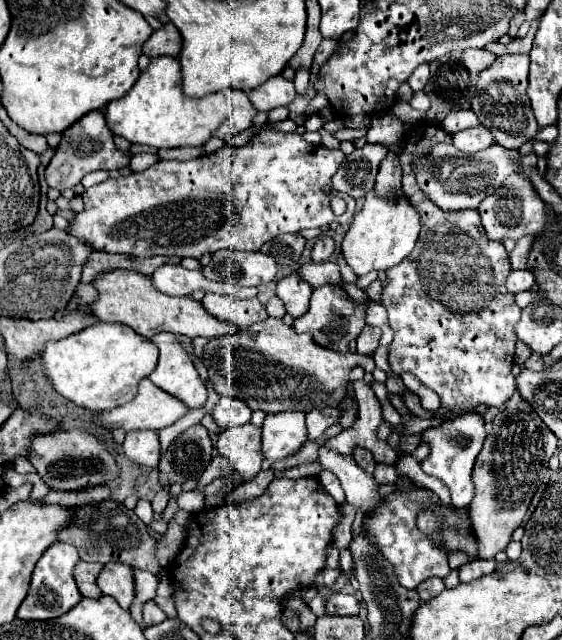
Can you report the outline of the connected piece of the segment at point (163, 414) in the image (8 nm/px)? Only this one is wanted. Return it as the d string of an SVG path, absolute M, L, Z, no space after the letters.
M143 379L139 383L139 391L135 395L135 399L131 399L125 405L119 405L111 411L101 411L97 413L97 421L101 427L113 431L113 429L123 429L125 433L129 431L139 431L139 429L153 429L159 431L163 427L173 425L177 419L181 419L187 413L187 407L181 401L175 401L175 397L171 397L169 393L163 393L161 389L157 389L155 385L151 385L149 379Z

